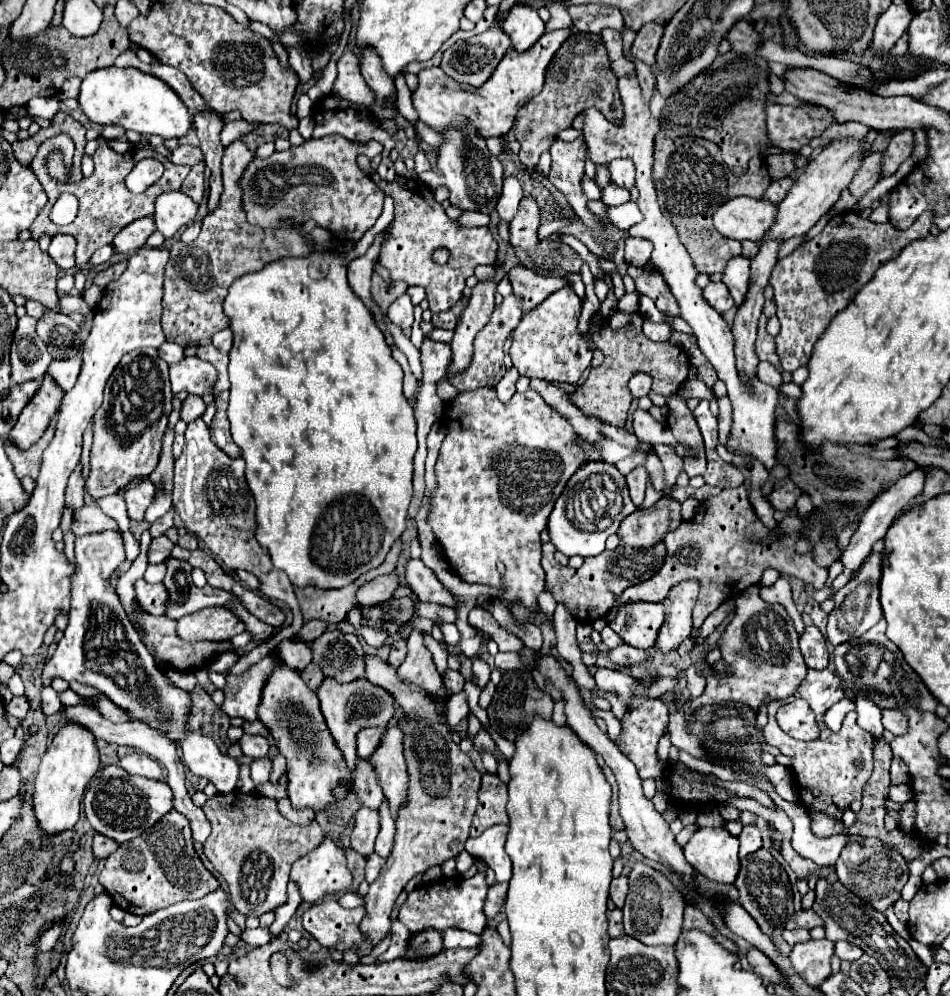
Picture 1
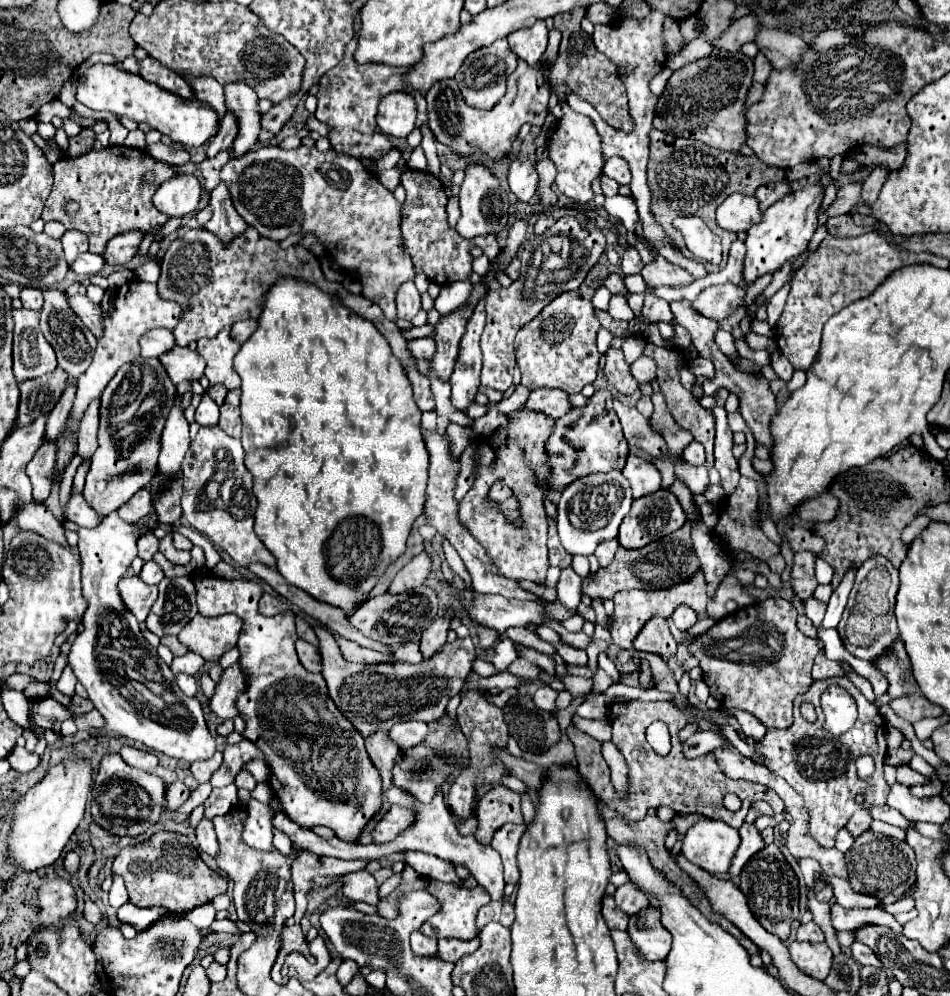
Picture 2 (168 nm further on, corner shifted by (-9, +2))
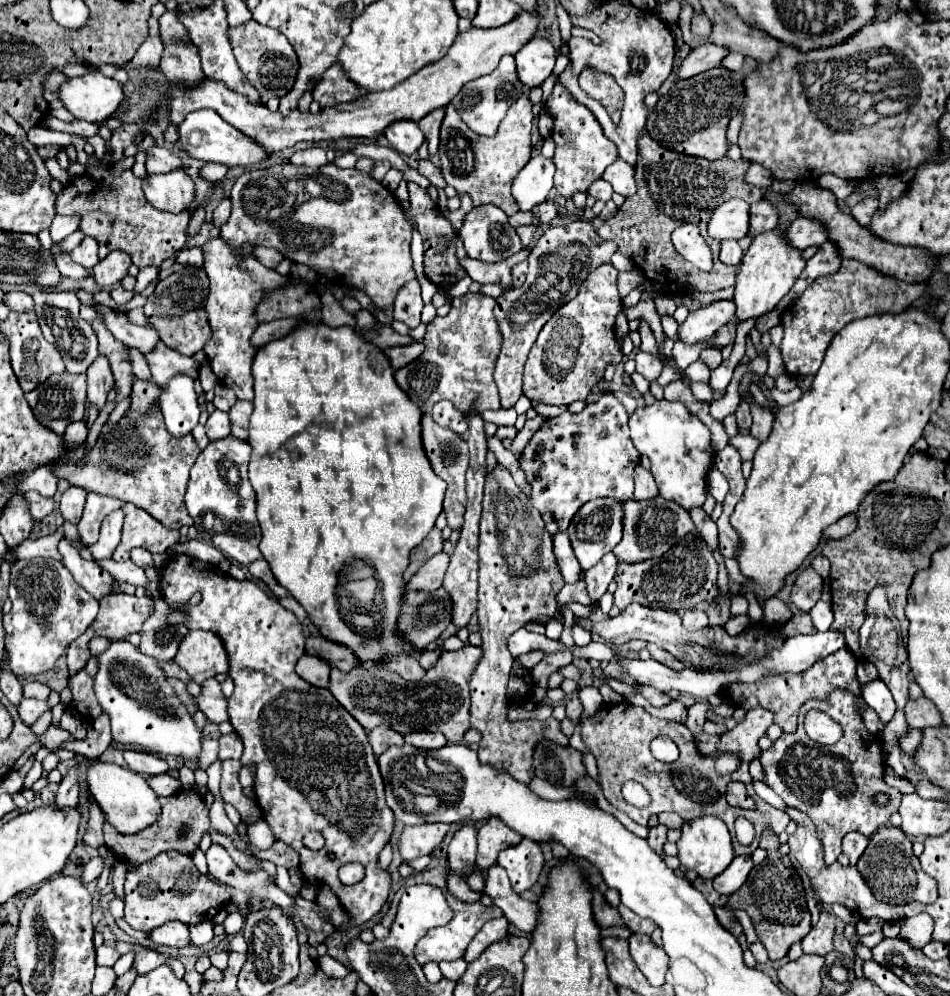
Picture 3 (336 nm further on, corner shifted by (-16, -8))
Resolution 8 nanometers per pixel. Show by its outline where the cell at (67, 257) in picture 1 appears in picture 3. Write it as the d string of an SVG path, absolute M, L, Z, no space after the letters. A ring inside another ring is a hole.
M84 238L80 242L80 246L76 246L76 250L70 252L72 260L86 266L86 268L94 268L98 264L98 246L96 246L96 240L94 238Z

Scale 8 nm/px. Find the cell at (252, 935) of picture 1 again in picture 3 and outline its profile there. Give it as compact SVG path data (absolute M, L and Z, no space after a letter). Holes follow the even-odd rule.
M170 920L164 926L158 926L156 930L150 930L148 940L158 944L158 946L162 946L162 944L164 946L174 946L174 948L192 946L188 926L184 922L176 922L176 920Z

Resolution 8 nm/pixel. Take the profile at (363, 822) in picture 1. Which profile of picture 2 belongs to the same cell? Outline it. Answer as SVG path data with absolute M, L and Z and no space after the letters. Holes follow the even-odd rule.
M397 804L391 806L391 810L385 814L385 818L377 824L377 828L373 830L373 840L377 844L383 842L391 842L395 840L405 828L409 828L409 824L413 824L413 812L409 812L409 808L401 808Z

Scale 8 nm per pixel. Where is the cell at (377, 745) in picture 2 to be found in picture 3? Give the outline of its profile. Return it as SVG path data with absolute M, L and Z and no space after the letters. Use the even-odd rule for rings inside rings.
M380 726L380 730L370 730L368 732L368 740L370 740L376 756L384 754L390 746L402 746L404 744L404 736L402 734L394 732L394 730L384 730L382 726Z

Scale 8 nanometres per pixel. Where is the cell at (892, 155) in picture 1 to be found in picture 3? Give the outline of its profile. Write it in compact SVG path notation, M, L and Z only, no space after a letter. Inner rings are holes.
M864 198L852 208L852 216L858 218L862 226L868 226L876 210L878 210L878 198Z

